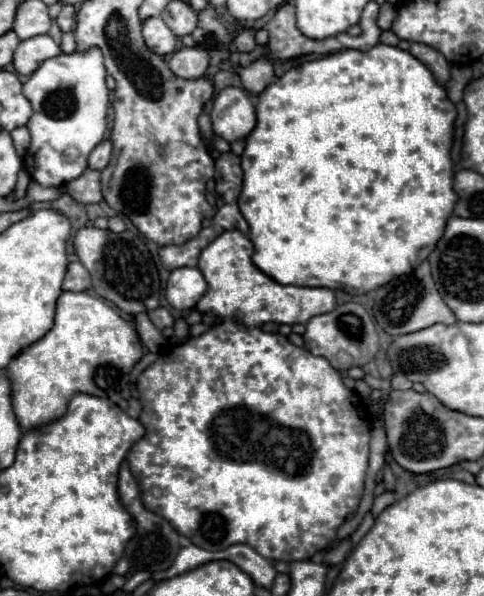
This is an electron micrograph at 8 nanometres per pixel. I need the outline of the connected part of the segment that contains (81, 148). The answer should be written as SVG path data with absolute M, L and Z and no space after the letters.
M99 47L87 51L61 53L47 59L23 85L23 95L33 107L33 115L27 121L31 133L31 145L23 157L25 169L43 187L63 187L77 179L85 167L87 157L97 143L103 141L107 129L109 89L105 85L105 65Z

